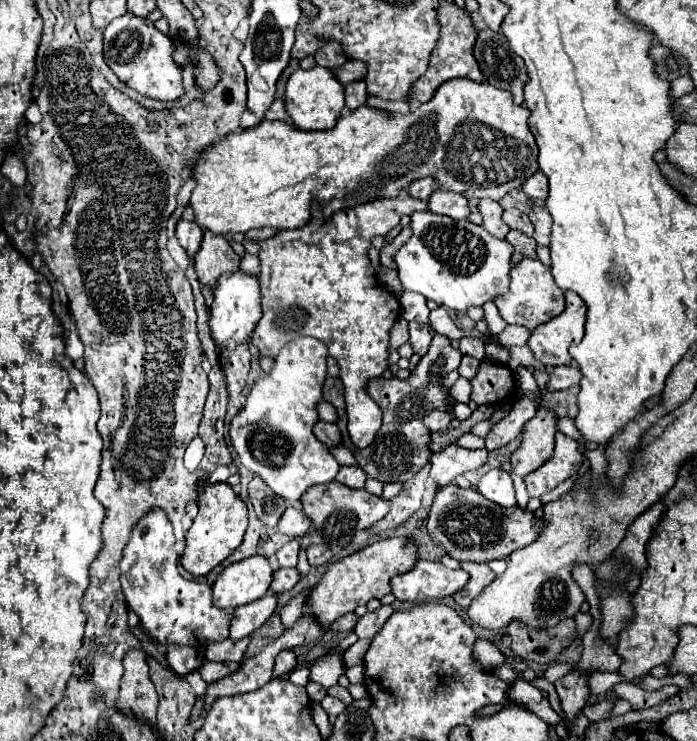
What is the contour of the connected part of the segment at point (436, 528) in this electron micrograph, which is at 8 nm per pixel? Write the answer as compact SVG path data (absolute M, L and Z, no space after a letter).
M458 486L438 488L436 500L432 504L432 512L428 518L428 530L432 538L456 560L464 562L490 562L504 560L514 550L528 546L540 536L544 530L544 516L536 516L536 512L524 510L520 506L502 508L490 500L486 500L476 490L464 490Z

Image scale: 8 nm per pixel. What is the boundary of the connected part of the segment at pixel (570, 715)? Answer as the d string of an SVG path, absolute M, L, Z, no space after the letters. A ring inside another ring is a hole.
M572 670L564 678L554 682L562 712L568 722L574 722L574 718L582 712L588 700L588 684L586 684L586 672Z

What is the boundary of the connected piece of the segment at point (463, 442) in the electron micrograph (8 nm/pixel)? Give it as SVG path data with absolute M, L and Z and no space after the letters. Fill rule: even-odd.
M466 433L454 441L454 444L467 449L480 449L485 446L485 438L478 437L472 433Z

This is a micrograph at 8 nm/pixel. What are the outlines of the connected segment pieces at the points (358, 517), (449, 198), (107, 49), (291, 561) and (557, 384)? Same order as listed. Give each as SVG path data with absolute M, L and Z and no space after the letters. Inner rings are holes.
M336 480L318 484L318 486L312 486L310 490L306 490L306 494L302 496L302 504L304 504L304 514L312 520L318 536L322 536L322 540L334 550L348 546L350 540L354 538L356 530L364 530L364 528L376 524L390 510L388 500L366 492L364 488L360 488L360 490L348 488Z
M442 188L432 192L432 196L428 198L428 210L434 212L434 214L450 216L454 220L468 218L468 214L470 214L468 200L462 194L456 194L456 192L450 192L450 190L442 190Z
M124 14L104 30L104 60L128 88L160 102L178 102L184 96L180 66L172 60L172 42L144 18Z
M290 540L288 544L284 544L276 552L278 564L280 566L296 566L296 562L298 562L298 548L300 548L300 542L298 540Z
M570 364L570 366L556 366L552 370L552 376L550 376L550 388L552 390L566 390L574 384L580 382L580 368L576 364Z

